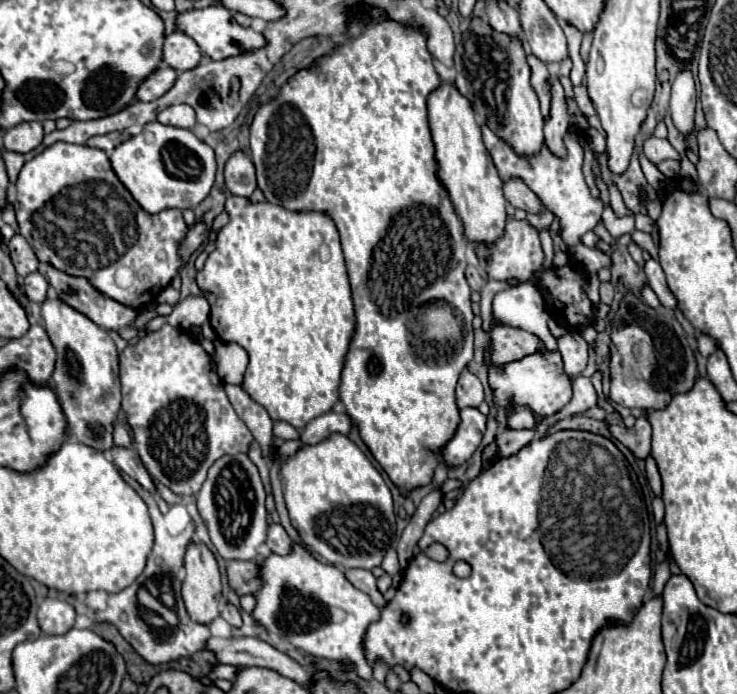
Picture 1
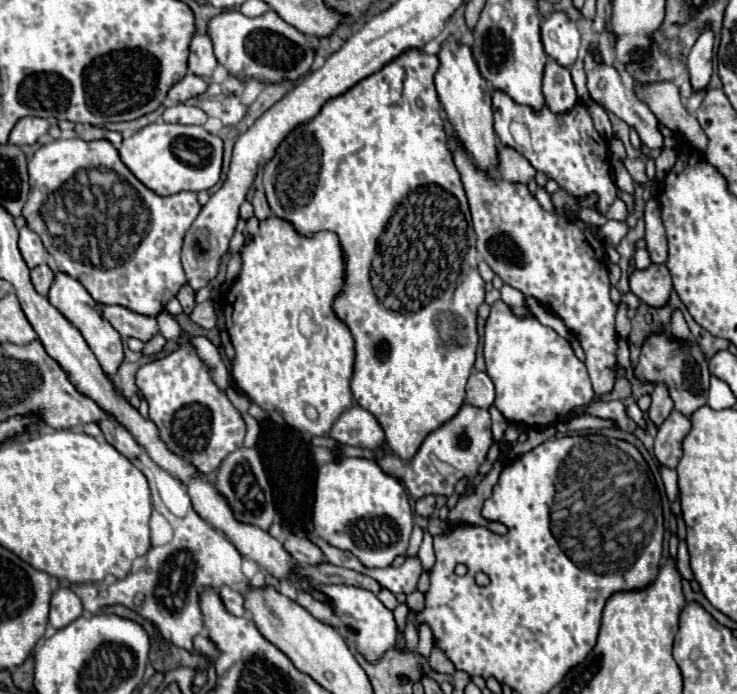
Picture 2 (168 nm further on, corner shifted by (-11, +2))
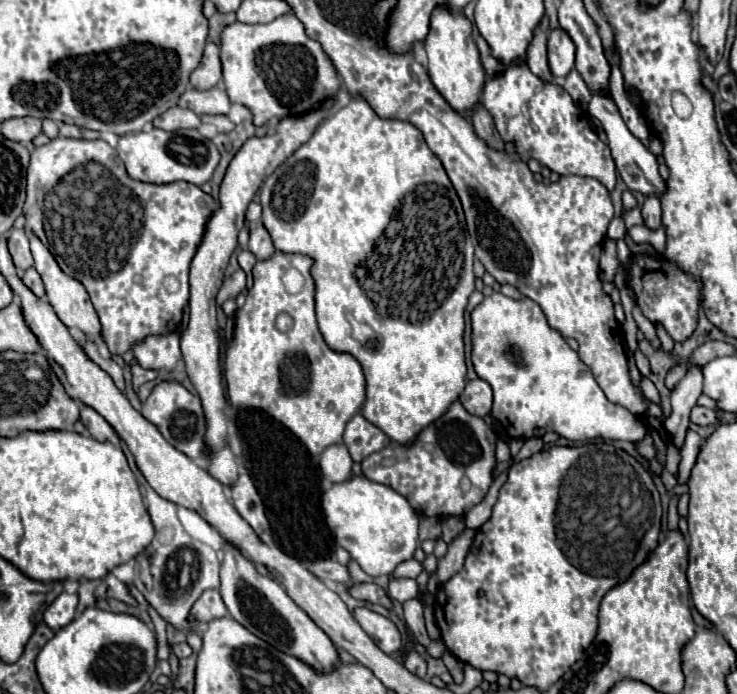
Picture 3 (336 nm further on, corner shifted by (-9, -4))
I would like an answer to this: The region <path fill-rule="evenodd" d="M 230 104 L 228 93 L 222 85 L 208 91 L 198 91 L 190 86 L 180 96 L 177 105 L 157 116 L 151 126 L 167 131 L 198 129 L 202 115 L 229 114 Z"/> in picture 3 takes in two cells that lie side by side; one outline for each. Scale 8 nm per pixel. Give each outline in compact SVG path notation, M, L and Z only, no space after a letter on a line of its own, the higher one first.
M222 85L208 91L198 91L190 86L189 90L180 96L177 106L192 110L198 116L218 116L229 114L230 104L228 93Z
M177 105L165 110L153 120L151 126L167 131L180 129L198 129L201 126L201 116Z

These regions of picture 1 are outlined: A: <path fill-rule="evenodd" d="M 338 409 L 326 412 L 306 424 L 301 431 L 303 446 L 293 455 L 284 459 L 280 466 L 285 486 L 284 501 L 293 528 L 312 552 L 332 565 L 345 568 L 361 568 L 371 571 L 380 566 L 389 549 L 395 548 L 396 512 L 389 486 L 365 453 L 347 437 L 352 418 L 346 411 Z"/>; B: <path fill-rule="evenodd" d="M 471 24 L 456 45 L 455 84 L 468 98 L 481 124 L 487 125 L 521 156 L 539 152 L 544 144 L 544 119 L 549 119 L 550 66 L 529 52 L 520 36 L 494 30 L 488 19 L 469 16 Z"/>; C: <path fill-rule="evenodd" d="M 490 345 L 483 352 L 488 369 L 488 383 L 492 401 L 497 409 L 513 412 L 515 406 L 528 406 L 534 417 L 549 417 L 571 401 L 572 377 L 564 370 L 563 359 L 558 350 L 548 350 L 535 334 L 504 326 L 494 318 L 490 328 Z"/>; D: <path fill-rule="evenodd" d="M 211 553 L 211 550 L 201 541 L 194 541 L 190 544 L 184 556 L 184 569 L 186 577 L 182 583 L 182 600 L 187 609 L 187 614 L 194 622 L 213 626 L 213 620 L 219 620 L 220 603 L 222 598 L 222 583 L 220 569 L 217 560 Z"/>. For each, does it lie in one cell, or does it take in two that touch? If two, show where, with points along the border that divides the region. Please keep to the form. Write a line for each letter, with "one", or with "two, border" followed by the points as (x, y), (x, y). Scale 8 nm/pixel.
A: two, border (346, 436), (342, 433), (333, 433), (313, 445), (303, 445)
B: two, border (529, 52), (526, 59), (530, 83), (544, 118)
C: two, border (491, 344), (491, 359), (497, 365), (519, 358), (532, 351), (546, 350)
D: one

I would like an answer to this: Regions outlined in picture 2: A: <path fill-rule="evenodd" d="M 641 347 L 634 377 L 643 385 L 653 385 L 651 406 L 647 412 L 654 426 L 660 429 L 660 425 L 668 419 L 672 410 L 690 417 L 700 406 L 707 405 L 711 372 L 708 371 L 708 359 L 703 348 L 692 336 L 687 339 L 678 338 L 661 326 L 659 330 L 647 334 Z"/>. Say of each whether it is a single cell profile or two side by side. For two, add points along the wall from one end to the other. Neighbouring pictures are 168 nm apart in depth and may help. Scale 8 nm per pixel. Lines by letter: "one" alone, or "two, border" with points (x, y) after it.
A: two, border (653, 385), (663, 383), (666, 386), (673, 409)

